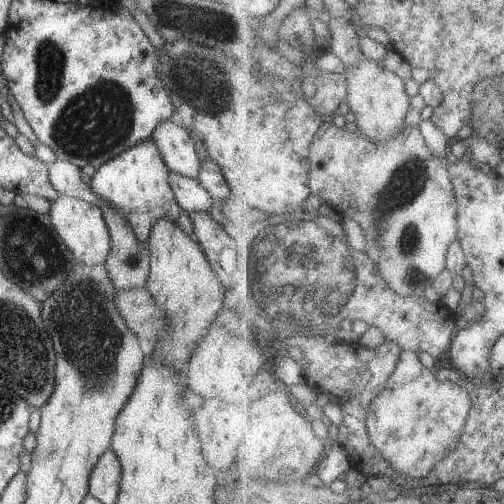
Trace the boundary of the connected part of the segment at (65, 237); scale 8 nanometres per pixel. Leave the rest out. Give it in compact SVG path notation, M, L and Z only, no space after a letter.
M62 194L52 201L49 215L56 233L69 249L71 259L82 262L86 266L104 265L110 254L110 234L102 210L98 206L84 202L80 198L74 198L74 196Z

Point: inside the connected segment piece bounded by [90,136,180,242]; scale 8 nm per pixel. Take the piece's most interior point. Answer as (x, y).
(137, 181)

